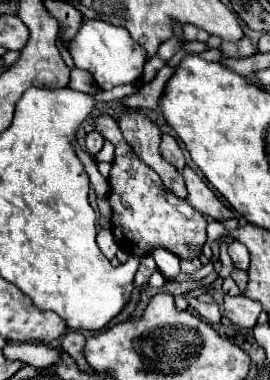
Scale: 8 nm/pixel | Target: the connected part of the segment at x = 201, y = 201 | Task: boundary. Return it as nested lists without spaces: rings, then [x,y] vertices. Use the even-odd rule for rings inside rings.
[[[182,168],[180,174],[184,176],[184,182],[186,182],[186,190],[188,190],[188,202],[198,210],[202,212],[204,216],[210,216],[214,220],[222,220],[222,218],[232,218],[234,212],[222,204],[218,200],[218,196],[206,186],[206,182],[192,170],[192,168]]]

